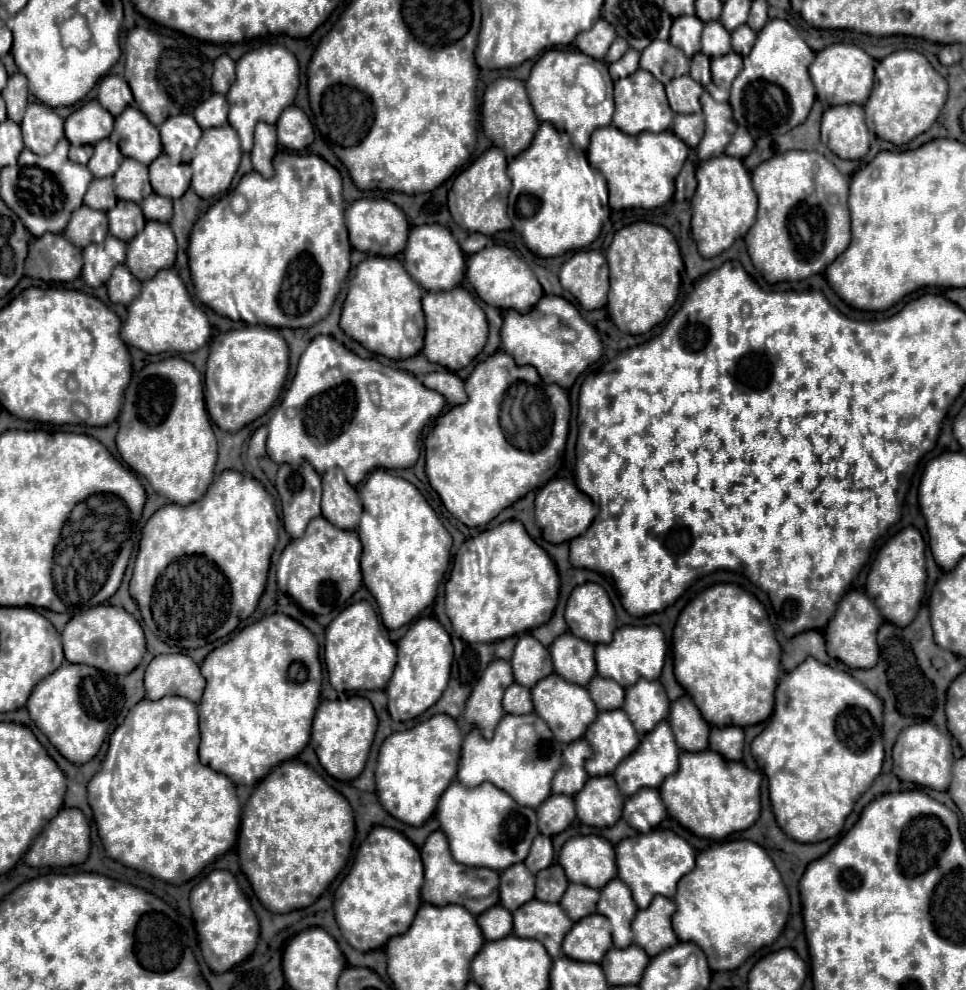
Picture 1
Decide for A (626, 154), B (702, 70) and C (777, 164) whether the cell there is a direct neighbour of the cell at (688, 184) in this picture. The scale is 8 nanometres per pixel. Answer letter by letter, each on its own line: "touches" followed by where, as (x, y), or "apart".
A: touches (677, 176)
B: apart
C: apart

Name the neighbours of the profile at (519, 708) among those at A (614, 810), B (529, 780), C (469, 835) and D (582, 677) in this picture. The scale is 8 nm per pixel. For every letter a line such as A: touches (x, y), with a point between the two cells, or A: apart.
A: apart
B: touches (519, 714)
C: apart
D: apart

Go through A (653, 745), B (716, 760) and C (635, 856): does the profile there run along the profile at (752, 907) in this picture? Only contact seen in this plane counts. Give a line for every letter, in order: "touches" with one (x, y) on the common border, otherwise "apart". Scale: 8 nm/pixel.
A: apart
B: touches (722, 840)
C: touches (684, 875)

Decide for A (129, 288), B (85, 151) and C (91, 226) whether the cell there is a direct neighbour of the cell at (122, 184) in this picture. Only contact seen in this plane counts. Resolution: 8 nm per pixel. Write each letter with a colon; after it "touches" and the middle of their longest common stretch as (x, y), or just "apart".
A: apart
B: apart
C: apart

